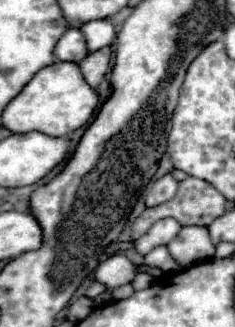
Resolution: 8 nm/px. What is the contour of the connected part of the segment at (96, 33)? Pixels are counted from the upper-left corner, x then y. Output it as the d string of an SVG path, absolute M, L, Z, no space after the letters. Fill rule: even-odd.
M94 20L94 22L86 22L80 26L80 32L86 36L86 42L88 42L88 54L104 48L104 46L110 46L110 42L116 38L114 34L114 28L110 22L106 20Z

